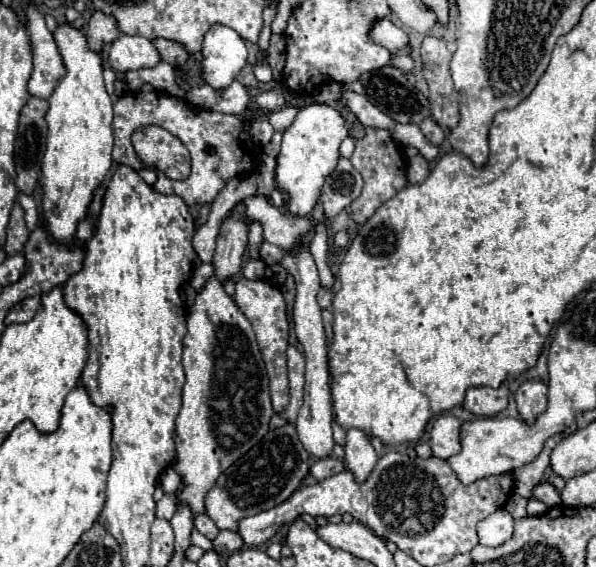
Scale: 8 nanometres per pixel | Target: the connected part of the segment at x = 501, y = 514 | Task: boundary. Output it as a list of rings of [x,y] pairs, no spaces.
[[[496,510],[478,522],[478,538],[484,546],[500,546],[512,538],[512,522],[514,518],[508,510]]]

